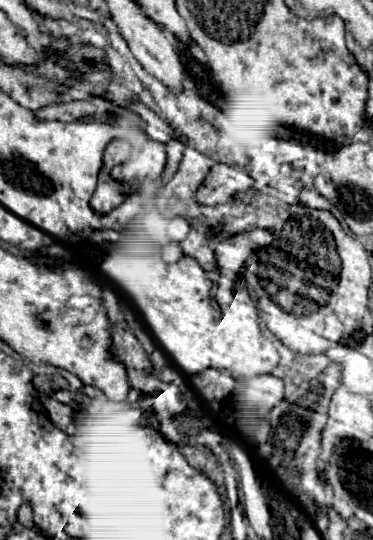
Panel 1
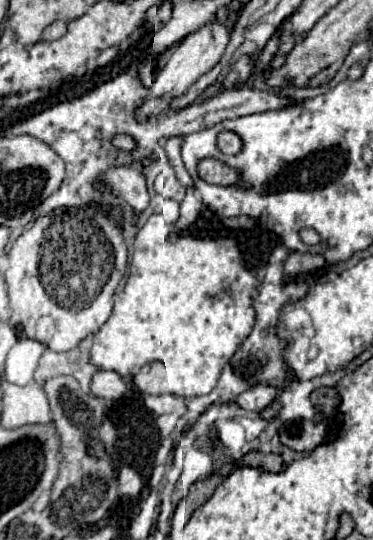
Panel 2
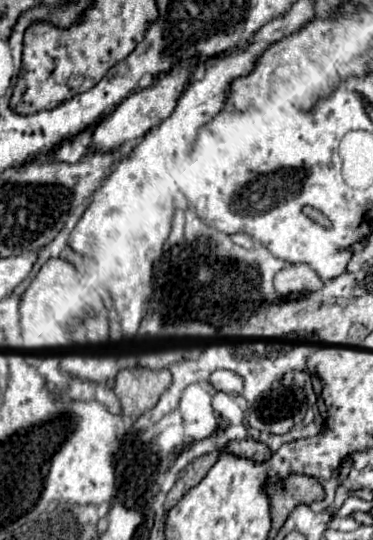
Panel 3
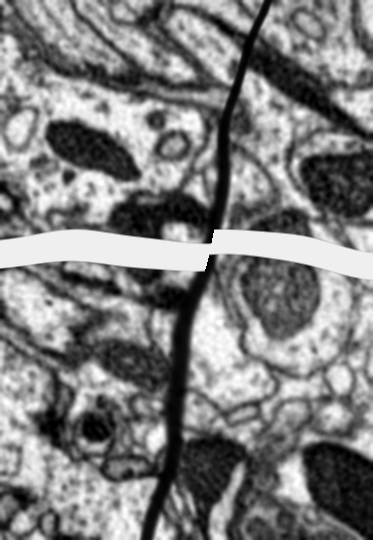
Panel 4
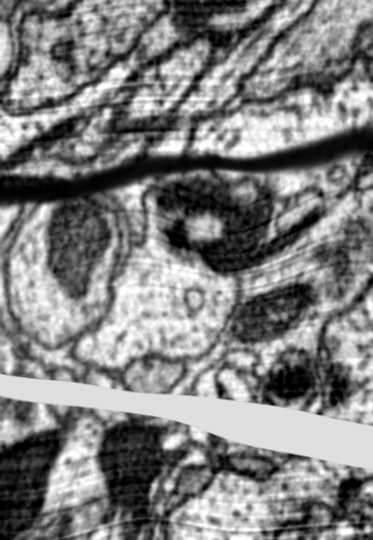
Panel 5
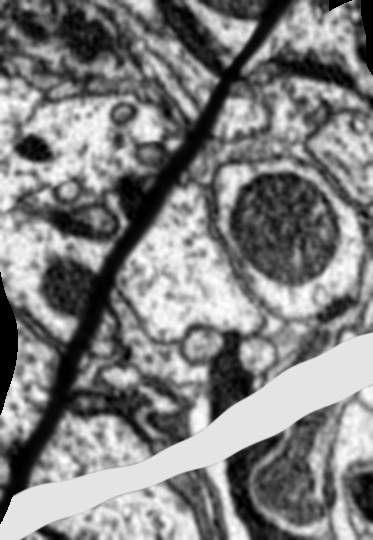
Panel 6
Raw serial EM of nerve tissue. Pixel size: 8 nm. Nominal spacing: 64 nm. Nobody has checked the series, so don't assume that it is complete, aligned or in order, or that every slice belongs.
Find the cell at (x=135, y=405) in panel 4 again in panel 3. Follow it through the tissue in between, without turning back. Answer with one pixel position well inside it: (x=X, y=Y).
(x=226, y=380)

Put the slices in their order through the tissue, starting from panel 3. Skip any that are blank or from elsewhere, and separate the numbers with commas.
3, 5, 4, 2, 1, 6

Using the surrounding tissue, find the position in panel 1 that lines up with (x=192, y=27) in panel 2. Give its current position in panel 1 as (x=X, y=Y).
(x=166, y=32)

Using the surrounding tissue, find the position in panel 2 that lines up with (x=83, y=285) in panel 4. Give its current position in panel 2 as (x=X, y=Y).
(x=306, y=285)

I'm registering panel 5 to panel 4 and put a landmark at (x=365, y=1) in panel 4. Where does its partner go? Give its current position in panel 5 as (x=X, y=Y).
(x=6, y=24)

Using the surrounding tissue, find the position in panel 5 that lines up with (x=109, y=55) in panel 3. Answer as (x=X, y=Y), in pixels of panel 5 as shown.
(x=111, y=48)

